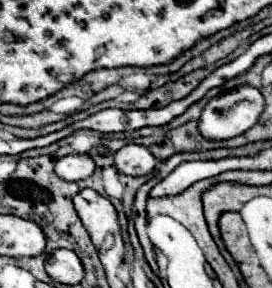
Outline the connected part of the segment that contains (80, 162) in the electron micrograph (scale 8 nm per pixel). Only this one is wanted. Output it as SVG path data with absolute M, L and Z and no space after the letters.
M74 154L64 156L56 162L56 174L64 180L84 180L94 172L96 164L88 154Z

